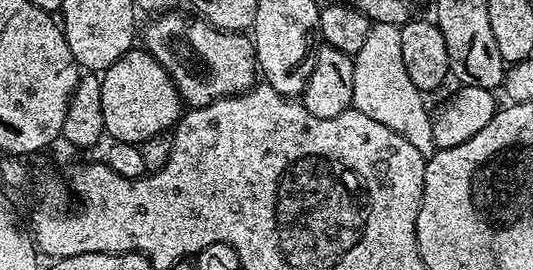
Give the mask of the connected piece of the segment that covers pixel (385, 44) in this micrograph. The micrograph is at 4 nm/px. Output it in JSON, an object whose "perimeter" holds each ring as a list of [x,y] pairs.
{"perimeter":[[[373,23],[362,50],[358,50],[354,57],[352,107],[366,114],[366,118],[374,118],[374,122],[382,122],[382,126],[402,134],[406,142],[413,144],[427,158],[437,149],[434,146],[434,133],[430,131],[430,108],[424,105],[424,100],[414,82],[410,82],[410,74],[406,74],[406,62],[402,62],[400,28]]]}

